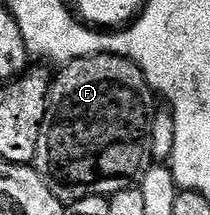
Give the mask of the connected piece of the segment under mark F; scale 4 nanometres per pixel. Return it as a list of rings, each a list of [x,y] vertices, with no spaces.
[[[86,55],[84,59],[75,59],[73,62],[66,64],[60,71],[63,72],[52,78],[51,92],[47,95],[47,112],[45,113],[45,121],[41,125],[41,133],[37,137],[37,149],[35,150],[33,166],[44,179],[54,184],[60,192],[68,191],[68,196],[71,199],[80,199],[90,195],[106,195],[108,197],[116,195],[123,190],[128,181],[134,180],[131,179],[134,175],[142,173],[143,166],[149,163],[151,159],[151,134],[153,133],[153,117],[157,106],[156,96],[138,65],[132,59],[126,59],[120,55]]]

